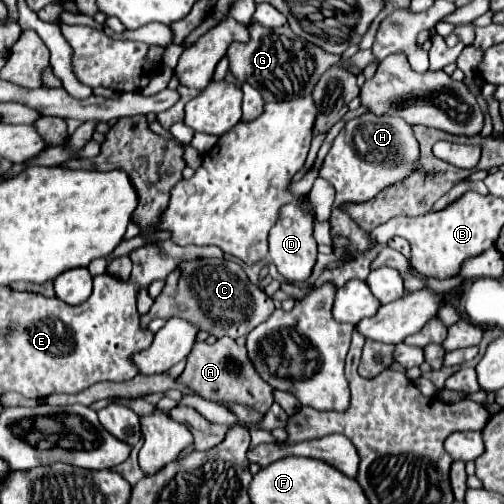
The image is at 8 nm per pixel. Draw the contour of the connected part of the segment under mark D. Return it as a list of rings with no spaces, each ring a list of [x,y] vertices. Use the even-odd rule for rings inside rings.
[[[285,206],[281,218],[269,232],[269,258],[277,266],[277,272],[289,284],[305,282],[317,262],[317,242],[313,238],[313,214],[305,214],[299,206]]]

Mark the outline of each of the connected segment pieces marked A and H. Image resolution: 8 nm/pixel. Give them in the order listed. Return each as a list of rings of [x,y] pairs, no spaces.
[[[221,338],[215,344],[197,342],[193,346],[191,354],[187,356],[187,368],[179,376],[179,380],[183,384],[187,384],[189,388],[193,388],[205,400],[211,400],[211,402],[231,400],[231,402],[245,404],[253,410],[259,410],[261,414],[265,414],[271,408],[271,404],[275,402],[275,398],[273,398],[275,388],[271,384],[267,384],[265,380],[261,380],[261,376],[257,374],[255,366],[251,364],[251,360],[247,356],[247,348],[237,346],[237,342],[233,338]]]
[[[365,114],[365,116],[349,120],[347,126],[335,138],[335,142],[319,170],[319,176],[325,178],[337,190],[337,196],[333,202],[333,212],[329,218],[331,238],[335,238],[335,236],[347,238],[349,240],[347,254],[353,254],[353,252],[365,254],[367,250],[375,248],[377,244],[369,236],[369,232],[359,228],[349,218],[349,214],[345,214],[341,208],[351,202],[367,202],[367,200],[375,198],[381,190],[385,190],[397,182],[403,182],[415,170],[419,170],[419,144],[413,136],[411,124],[407,124],[403,118],[393,118],[387,114],[383,114],[383,116]]]

